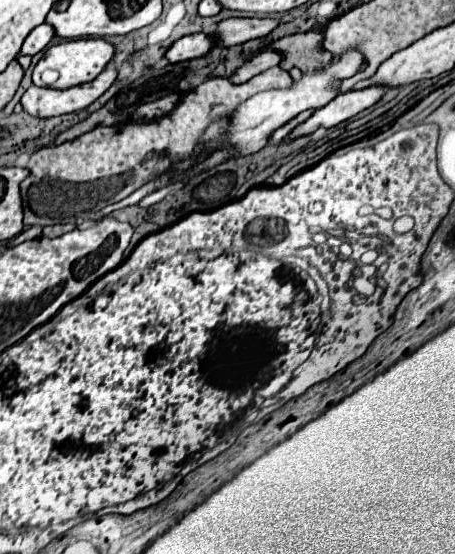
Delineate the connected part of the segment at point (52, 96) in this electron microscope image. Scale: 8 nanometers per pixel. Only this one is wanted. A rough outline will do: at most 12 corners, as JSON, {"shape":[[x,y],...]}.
{"shape":[[116,69],[68,89],[32,85],[22,107],[34,117],[74,113],[116,81]]}

